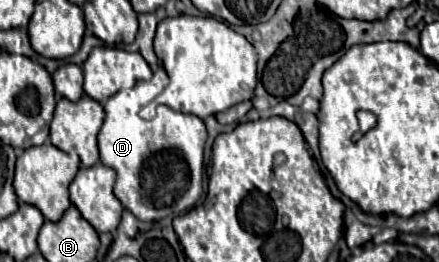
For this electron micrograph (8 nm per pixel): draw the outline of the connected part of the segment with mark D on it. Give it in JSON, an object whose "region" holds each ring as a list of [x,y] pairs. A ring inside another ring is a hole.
{"region":[[[160,67],[150,81],[142,81],[132,89],[122,89],[112,95],[104,105],[106,119],[98,135],[100,161],[118,173],[114,195],[142,221],[158,221],[168,215],[180,215],[196,207],[202,197],[204,146],[208,136],[204,121],[196,115],[172,111],[166,105],[158,107],[158,115],[143,115],[142,112],[144,105],[160,95],[166,85],[168,75]],[[146,165],[154,165],[154,177],[148,177]]]}

